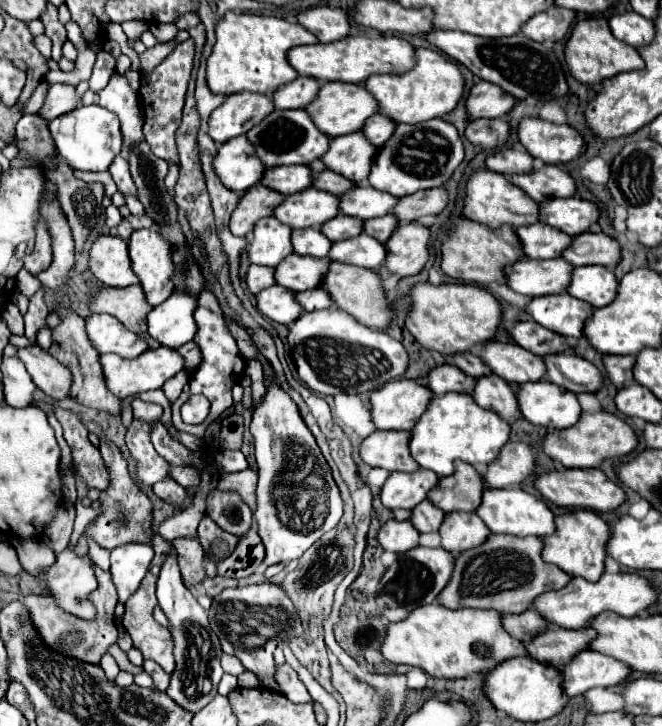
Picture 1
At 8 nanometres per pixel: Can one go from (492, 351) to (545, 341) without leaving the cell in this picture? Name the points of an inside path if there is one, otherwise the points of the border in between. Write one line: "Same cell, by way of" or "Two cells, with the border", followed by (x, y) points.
Two cells, with the border (511, 341), (512, 343), (521, 346), (521, 348), (525, 348), (525, 350), (533, 352), (533, 354), (538, 354), (539, 356), (544, 357)

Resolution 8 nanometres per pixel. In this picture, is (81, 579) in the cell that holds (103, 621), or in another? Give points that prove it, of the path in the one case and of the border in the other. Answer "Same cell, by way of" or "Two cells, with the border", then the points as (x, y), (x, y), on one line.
Two cells, with the border (80, 618), (90, 620), (96, 616), (96, 608), (88, 601), (89, 594), (92, 594), (98, 588), (98, 579), (96, 579), (94, 573), (94, 565)

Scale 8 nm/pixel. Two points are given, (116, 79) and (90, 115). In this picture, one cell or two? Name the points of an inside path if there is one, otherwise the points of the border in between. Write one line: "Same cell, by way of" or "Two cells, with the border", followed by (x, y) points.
Two cells, with the border (98, 102), (103, 108), (106, 108), (107, 110), (110, 110), (111, 112), (117, 114), (118, 119), (120, 120), (120, 129), (123, 135), (125, 151)

